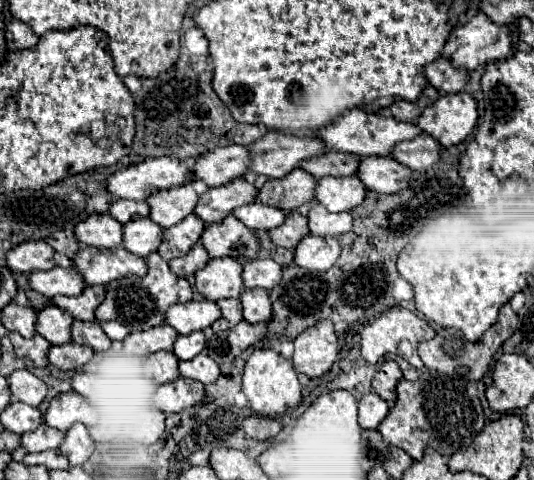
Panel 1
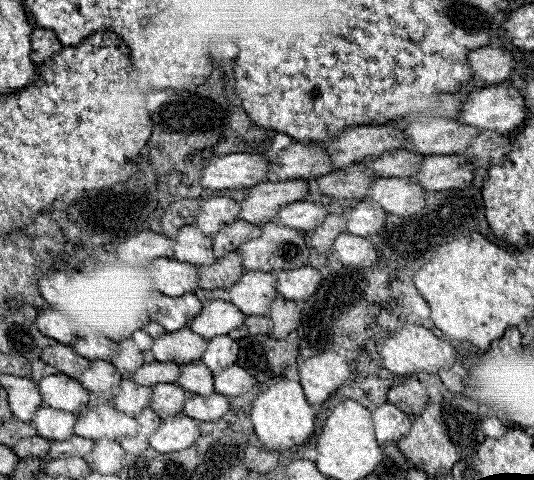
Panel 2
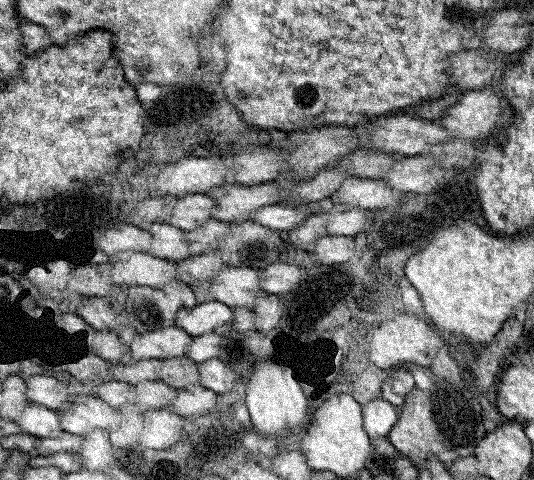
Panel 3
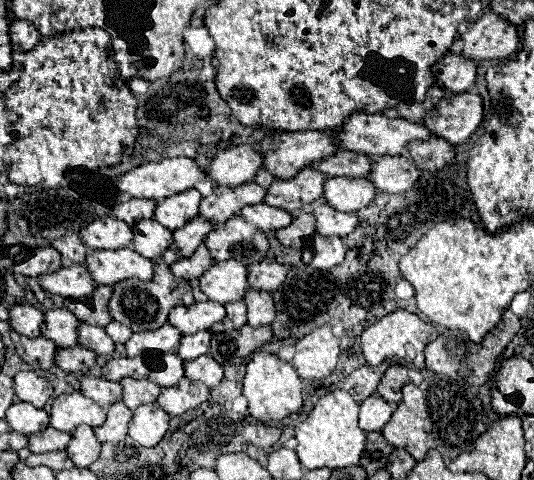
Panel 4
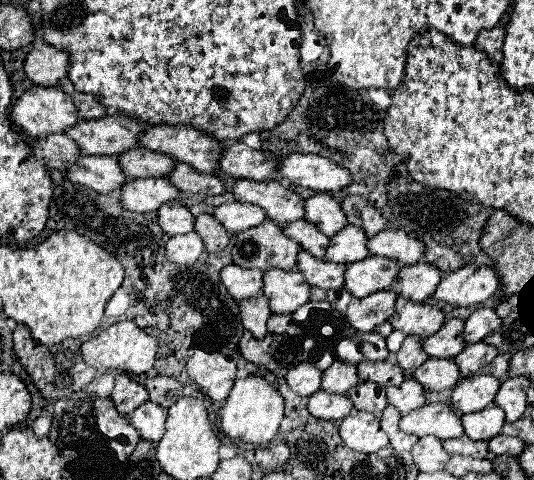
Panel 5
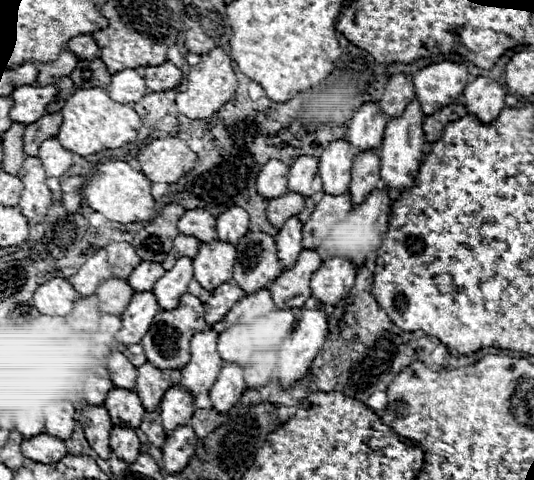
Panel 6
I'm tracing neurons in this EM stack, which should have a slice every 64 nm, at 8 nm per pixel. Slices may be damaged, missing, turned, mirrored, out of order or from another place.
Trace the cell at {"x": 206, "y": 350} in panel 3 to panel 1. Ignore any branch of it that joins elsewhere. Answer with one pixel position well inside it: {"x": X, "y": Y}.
{"x": 188, "y": 346}

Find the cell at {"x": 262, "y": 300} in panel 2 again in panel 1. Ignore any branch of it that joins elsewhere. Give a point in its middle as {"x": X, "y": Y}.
{"x": 221, "y": 280}

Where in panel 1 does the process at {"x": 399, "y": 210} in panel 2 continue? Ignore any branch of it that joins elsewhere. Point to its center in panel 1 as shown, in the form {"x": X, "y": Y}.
{"x": 337, "y": 194}

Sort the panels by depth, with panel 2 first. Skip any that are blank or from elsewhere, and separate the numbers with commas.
2, 5, 3, 6, 4, 1

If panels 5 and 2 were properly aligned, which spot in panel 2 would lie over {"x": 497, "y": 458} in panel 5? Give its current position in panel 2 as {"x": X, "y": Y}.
{"x": 36, "y": 458}

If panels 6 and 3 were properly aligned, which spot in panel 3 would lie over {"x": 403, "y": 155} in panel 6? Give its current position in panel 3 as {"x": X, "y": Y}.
{"x": 386, "y": 131}

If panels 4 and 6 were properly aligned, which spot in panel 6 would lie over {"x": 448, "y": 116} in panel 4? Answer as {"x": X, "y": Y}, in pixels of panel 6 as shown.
{"x": 435, "y": 100}

